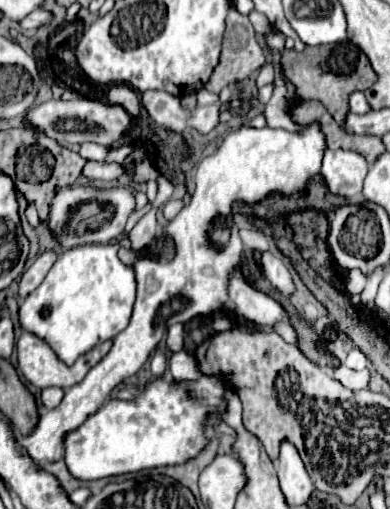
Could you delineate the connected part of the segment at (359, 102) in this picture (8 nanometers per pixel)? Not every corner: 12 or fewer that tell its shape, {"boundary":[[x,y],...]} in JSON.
{"boundary":[[363,92],[351,94],[349,106],[353,114],[371,110]]}

